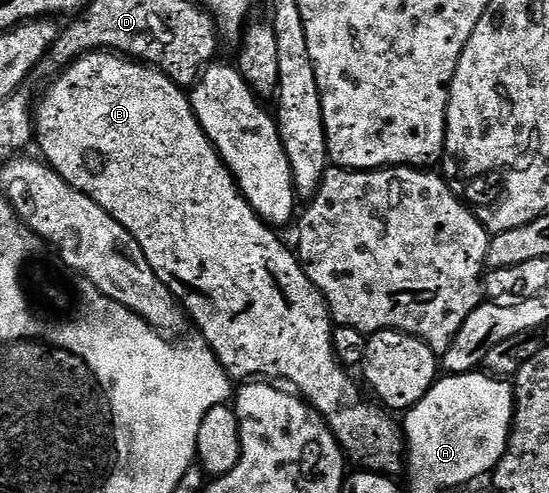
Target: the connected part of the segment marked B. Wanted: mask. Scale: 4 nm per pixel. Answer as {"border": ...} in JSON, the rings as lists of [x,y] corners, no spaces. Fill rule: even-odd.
{"border":[[[98,51],[96,53],[85,53],[82,57],[77,58],[76,61],[72,61],[70,65],[64,66],[60,70],[61,73],[57,78],[54,79],[53,82],[49,85],[49,90],[46,91],[45,94],[41,97],[41,102],[36,102],[35,105],[35,145],[38,145],[41,148],[40,156],[43,158],[44,164],[50,166],[54,171],[62,177],[62,179],[68,183],[71,187],[75,187],[79,191],[83,191],[85,194],[91,198],[95,203],[99,203],[99,207],[103,207],[103,211],[107,211],[107,215],[111,215],[115,219],[119,219],[119,223],[123,223],[123,227],[127,227],[127,231],[131,231],[131,235],[135,239],[135,243],[139,243],[139,247],[143,247],[143,255],[147,255],[147,263],[151,263],[151,271],[155,271],[155,275],[159,275],[159,279],[165,286],[169,288],[174,295],[180,300],[186,314],[188,320],[190,322],[193,321],[197,324],[196,332],[199,334],[201,340],[206,341],[209,344],[209,348],[212,349],[213,354],[216,355],[217,361],[221,366],[229,372],[230,378],[238,379],[237,377],[241,377],[240,379],[277,379],[273,377],[282,377],[285,381],[290,381],[292,388],[296,390],[298,394],[304,400],[308,401],[310,405],[313,406],[314,409],[317,410],[318,413],[321,414],[322,417],[325,418],[325,421],[329,425],[329,430],[333,432],[335,435],[335,439],[341,445],[341,450],[345,452],[346,458],[350,462],[353,461],[357,464],[357,467],[360,467],[362,470],[368,471],[370,473],[384,473],[386,475],[397,475],[397,472],[402,472],[403,469],[403,458],[406,456],[407,450],[405,447],[405,442],[403,440],[402,430],[399,428],[398,422],[397,425],[392,421],[390,414],[386,412],[384,408],[380,404],[372,403],[373,405],[368,405],[367,402],[361,401],[361,393],[357,390],[357,385],[352,381],[351,378],[348,377],[346,366],[340,365],[337,362],[337,356],[335,355],[335,351],[333,350],[333,331],[334,324],[329,315],[329,308],[327,307],[327,303],[323,299],[323,295],[319,292],[319,290],[315,287],[315,283],[311,283],[311,279],[307,279],[307,275],[303,271],[303,267],[301,266],[301,262],[297,259],[297,254],[294,252],[292,248],[289,249],[284,245],[283,242],[280,241],[279,238],[276,237],[274,230],[270,228],[270,226],[266,225],[264,221],[258,217],[257,212],[254,211],[253,208],[247,203],[247,199],[245,196],[240,193],[237,189],[237,180],[229,174],[229,169],[221,162],[221,157],[217,154],[217,148],[209,142],[207,139],[207,135],[203,131],[203,127],[199,123],[199,119],[195,115],[195,111],[193,110],[193,102],[191,100],[190,94],[186,92],[182,86],[174,83],[167,74],[162,73],[161,70],[153,68],[152,65],[144,64],[140,61],[132,60],[122,54],[115,53],[112,51]]]}

